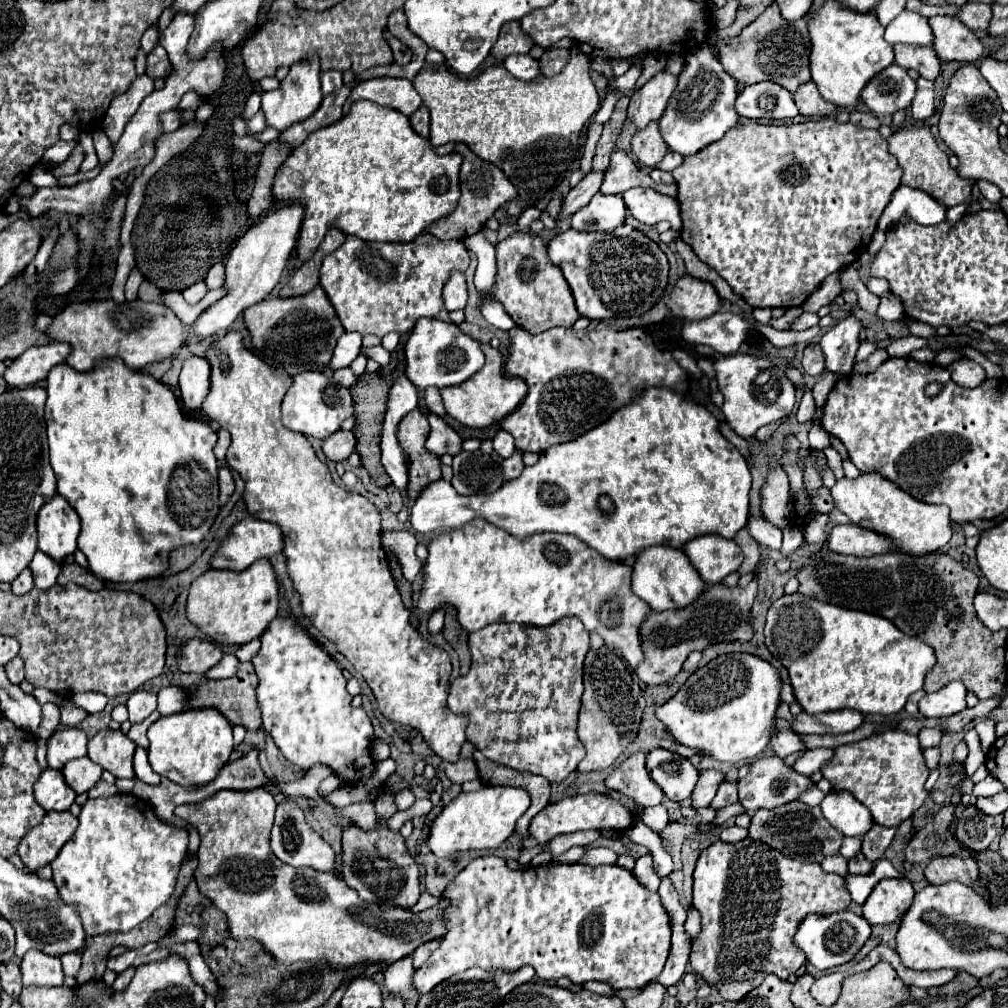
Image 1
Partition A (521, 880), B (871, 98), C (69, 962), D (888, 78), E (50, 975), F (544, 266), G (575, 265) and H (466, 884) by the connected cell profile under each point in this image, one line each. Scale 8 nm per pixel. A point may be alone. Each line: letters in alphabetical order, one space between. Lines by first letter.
A H
B D
C
E
F
G

